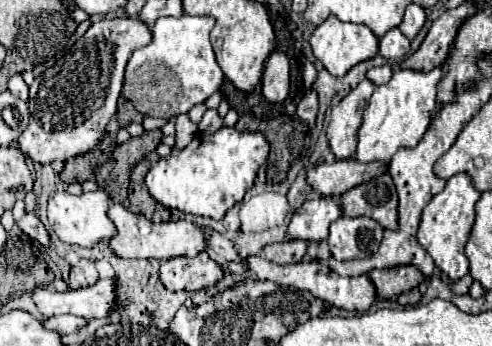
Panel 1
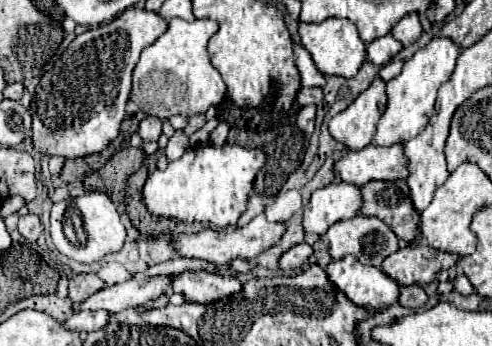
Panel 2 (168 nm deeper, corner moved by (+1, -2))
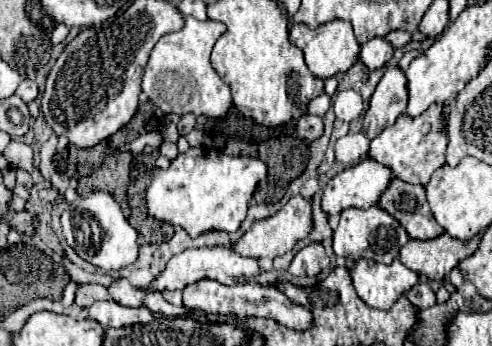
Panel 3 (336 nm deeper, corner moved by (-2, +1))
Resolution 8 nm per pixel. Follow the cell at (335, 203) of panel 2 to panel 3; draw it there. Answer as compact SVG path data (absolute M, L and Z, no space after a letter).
M364 159L352 167L346 167L324 187L322 211L332 217L348 207L372 207L378 203L390 179L392 171L384 165L376 165L372 159Z

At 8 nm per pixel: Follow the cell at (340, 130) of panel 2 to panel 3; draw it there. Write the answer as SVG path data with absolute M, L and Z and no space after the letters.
M388 67L370 99L370 105L362 119L362 131L368 139L374 139L382 129L394 125L398 115L404 113L408 103L408 91L404 85L404 73L398 67Z

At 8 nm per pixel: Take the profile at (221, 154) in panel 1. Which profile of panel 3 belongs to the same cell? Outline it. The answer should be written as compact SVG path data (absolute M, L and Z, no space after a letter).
M192 147L178 155L168 169L154 169L146 189L148 213L160 221L180 225L190 237L220 229L238 231L248 213L248 201L260 180L266 180L267 166L258 157L230 157L218 149Z

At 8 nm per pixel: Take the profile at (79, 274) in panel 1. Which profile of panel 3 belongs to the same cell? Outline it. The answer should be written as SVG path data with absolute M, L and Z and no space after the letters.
M86 283L86 285L78 285L76 291L76 305L80 307L90 307L94 301L104 301L110 299L110 293L104 285L98 283Z

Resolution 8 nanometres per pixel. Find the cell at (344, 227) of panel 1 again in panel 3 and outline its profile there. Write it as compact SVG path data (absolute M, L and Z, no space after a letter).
M372 205L368 209L344 209L340 213L340 223L334 229L334 253L338 257L354 261L364 257L376 263L392 263L398 257L400 247L404 247L408 239L410 237L406 229L378 205Z

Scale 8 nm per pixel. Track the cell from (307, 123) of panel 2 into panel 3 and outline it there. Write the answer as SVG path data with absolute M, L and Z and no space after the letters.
M302 115L300 119L298 119L298 123L296 123L296 131L298 131L298 137L300 139L304 139L304 141L314 141L314 139L318 139L320 135L322 135L322 131L324 131L324 125L322 125L322 117L318 117L318 115Z

